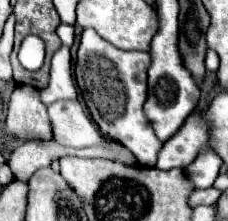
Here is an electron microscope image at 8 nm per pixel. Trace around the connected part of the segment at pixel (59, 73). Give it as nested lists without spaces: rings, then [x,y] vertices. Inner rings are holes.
[[[62,45],[52,57],[50,85],[40,91],[40,101],[44,105],[54,103],[56,99],[76,99],[76,85],[70,73],[70,49]]]

